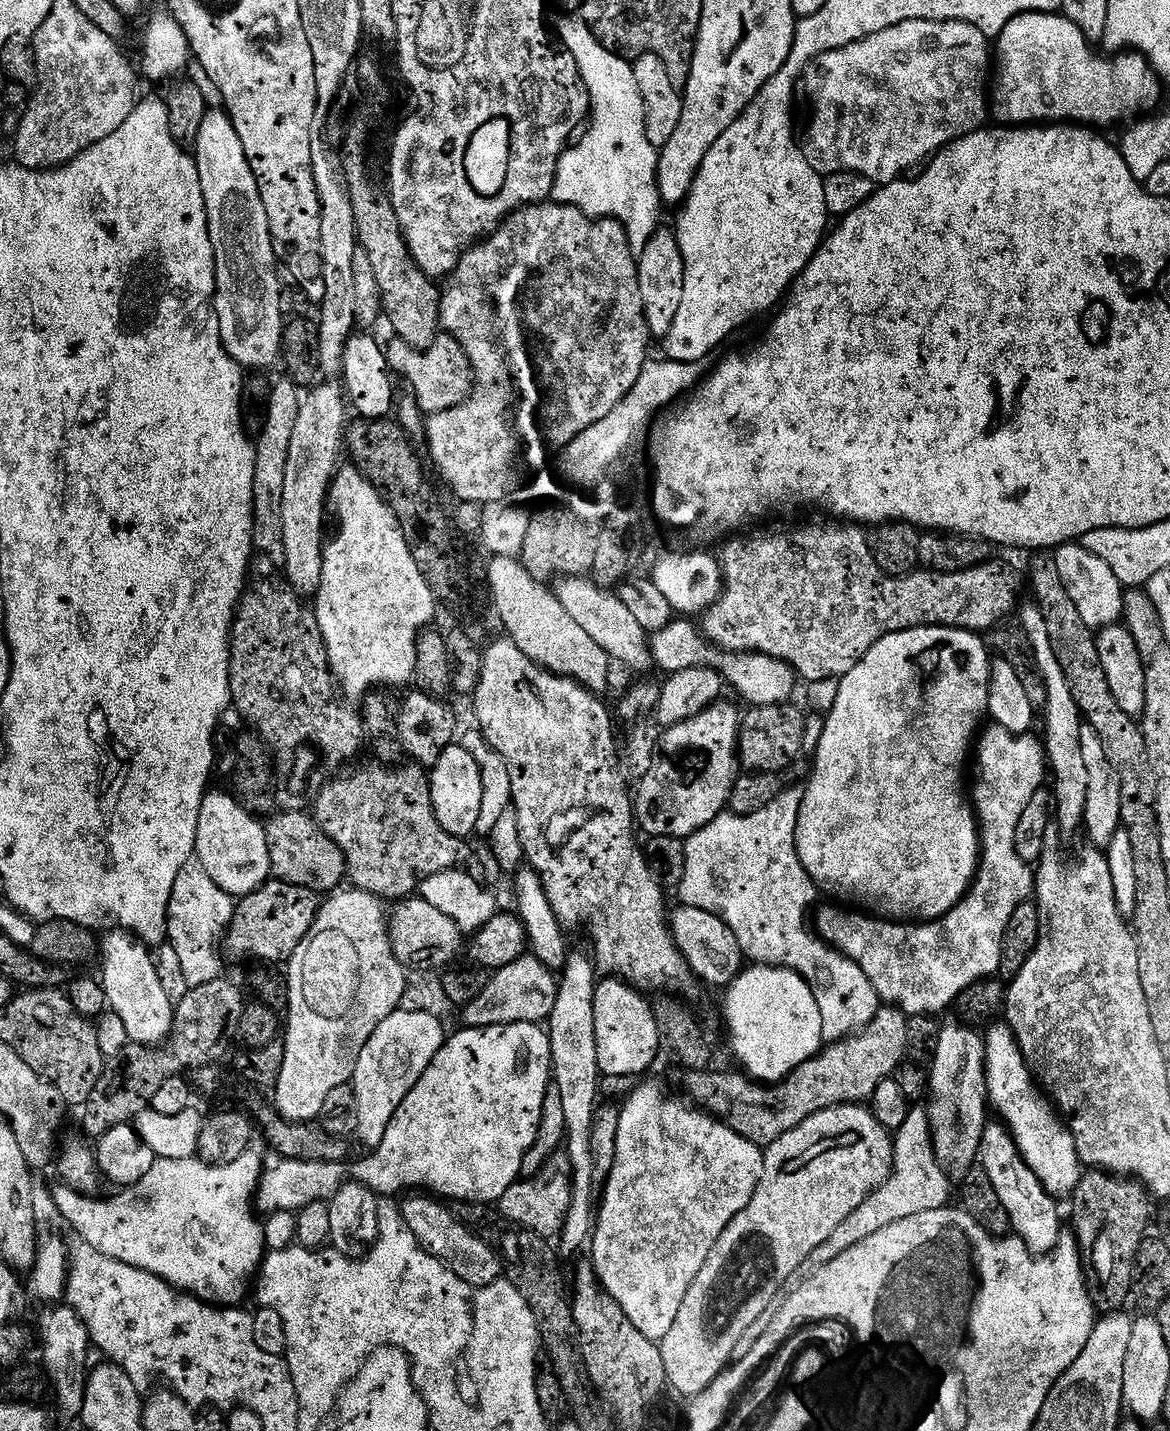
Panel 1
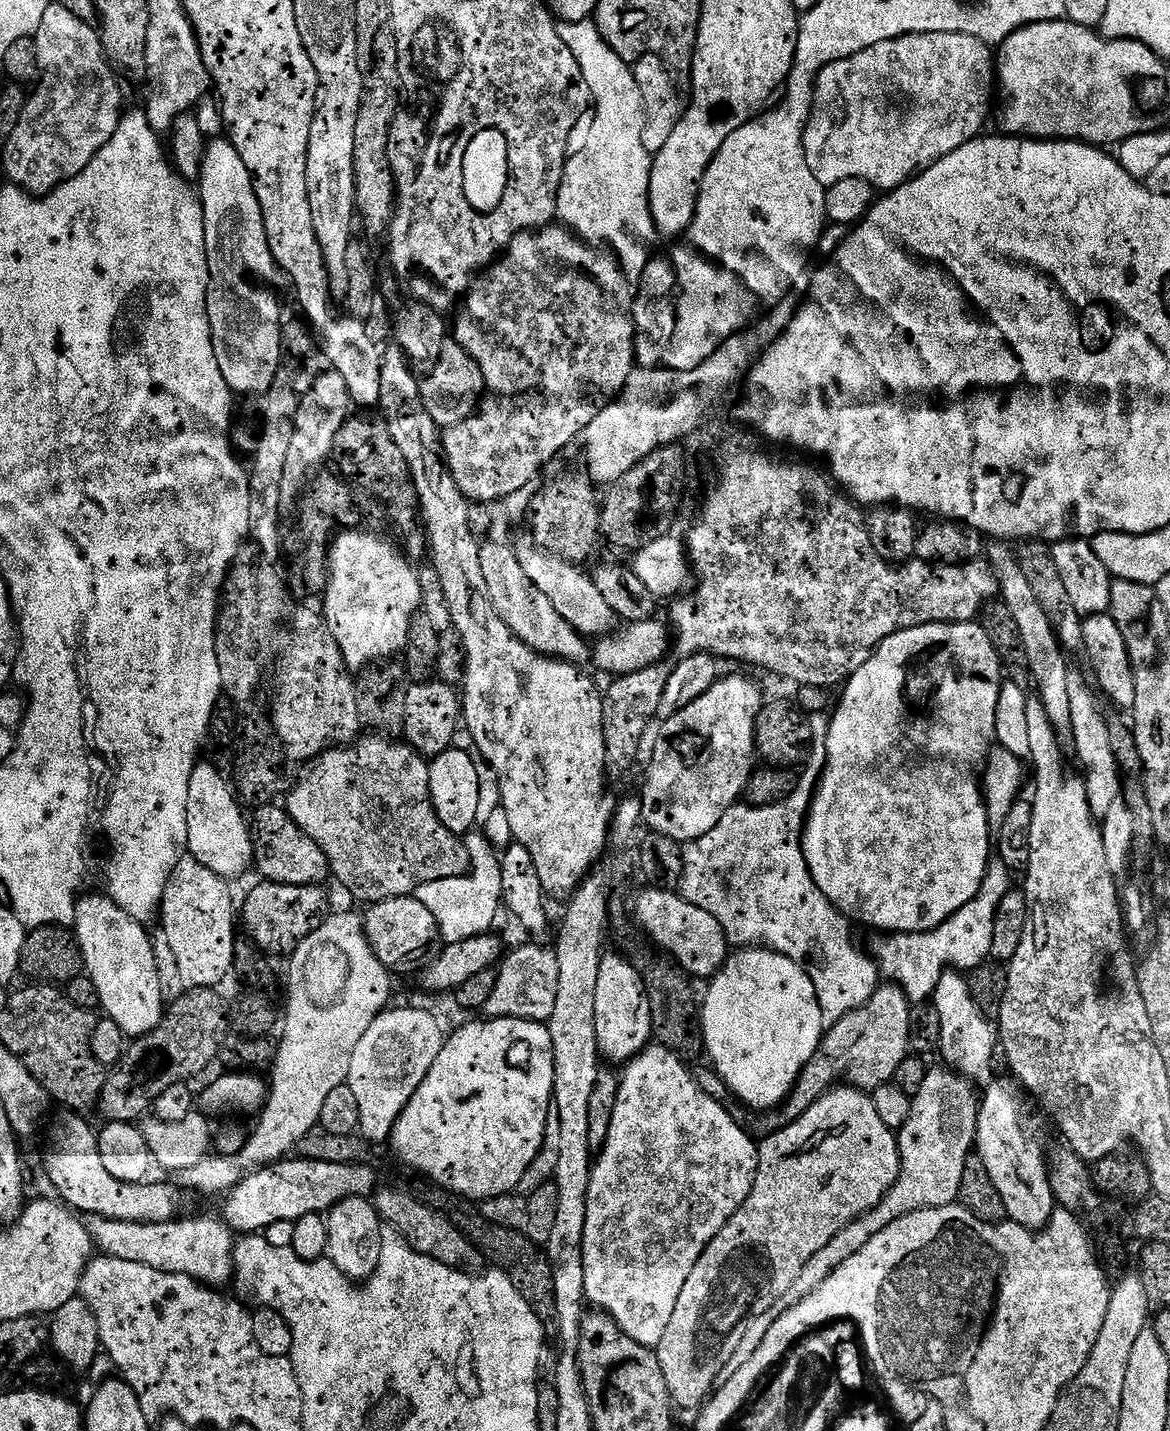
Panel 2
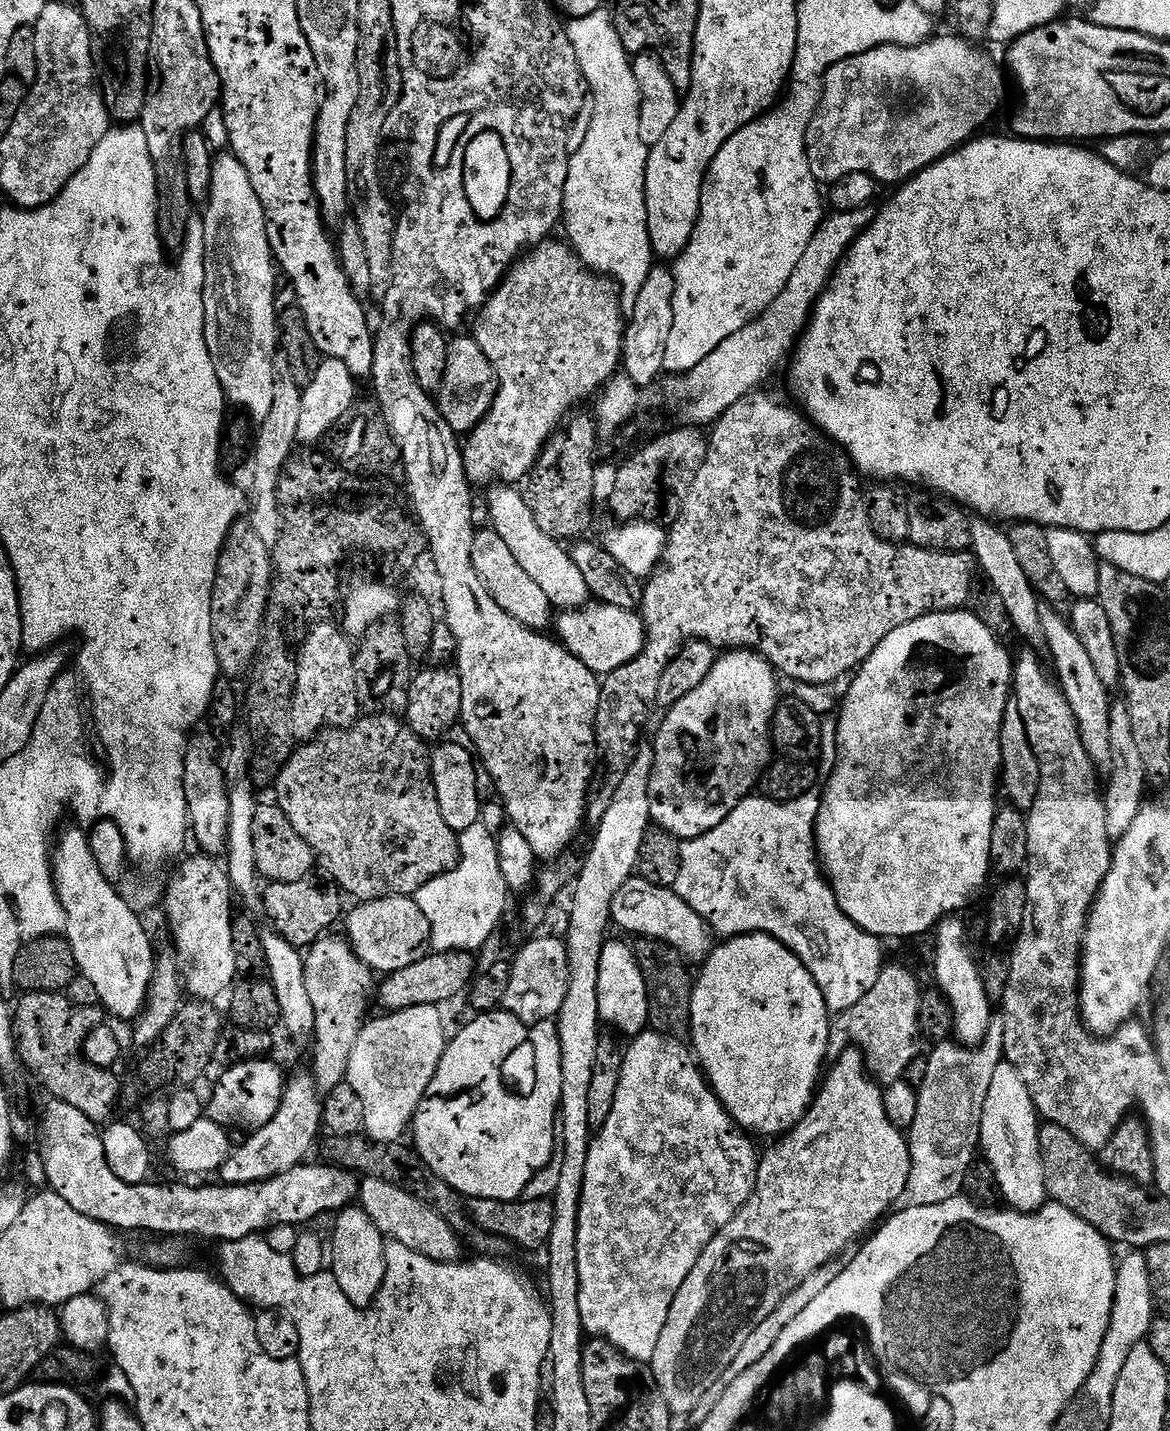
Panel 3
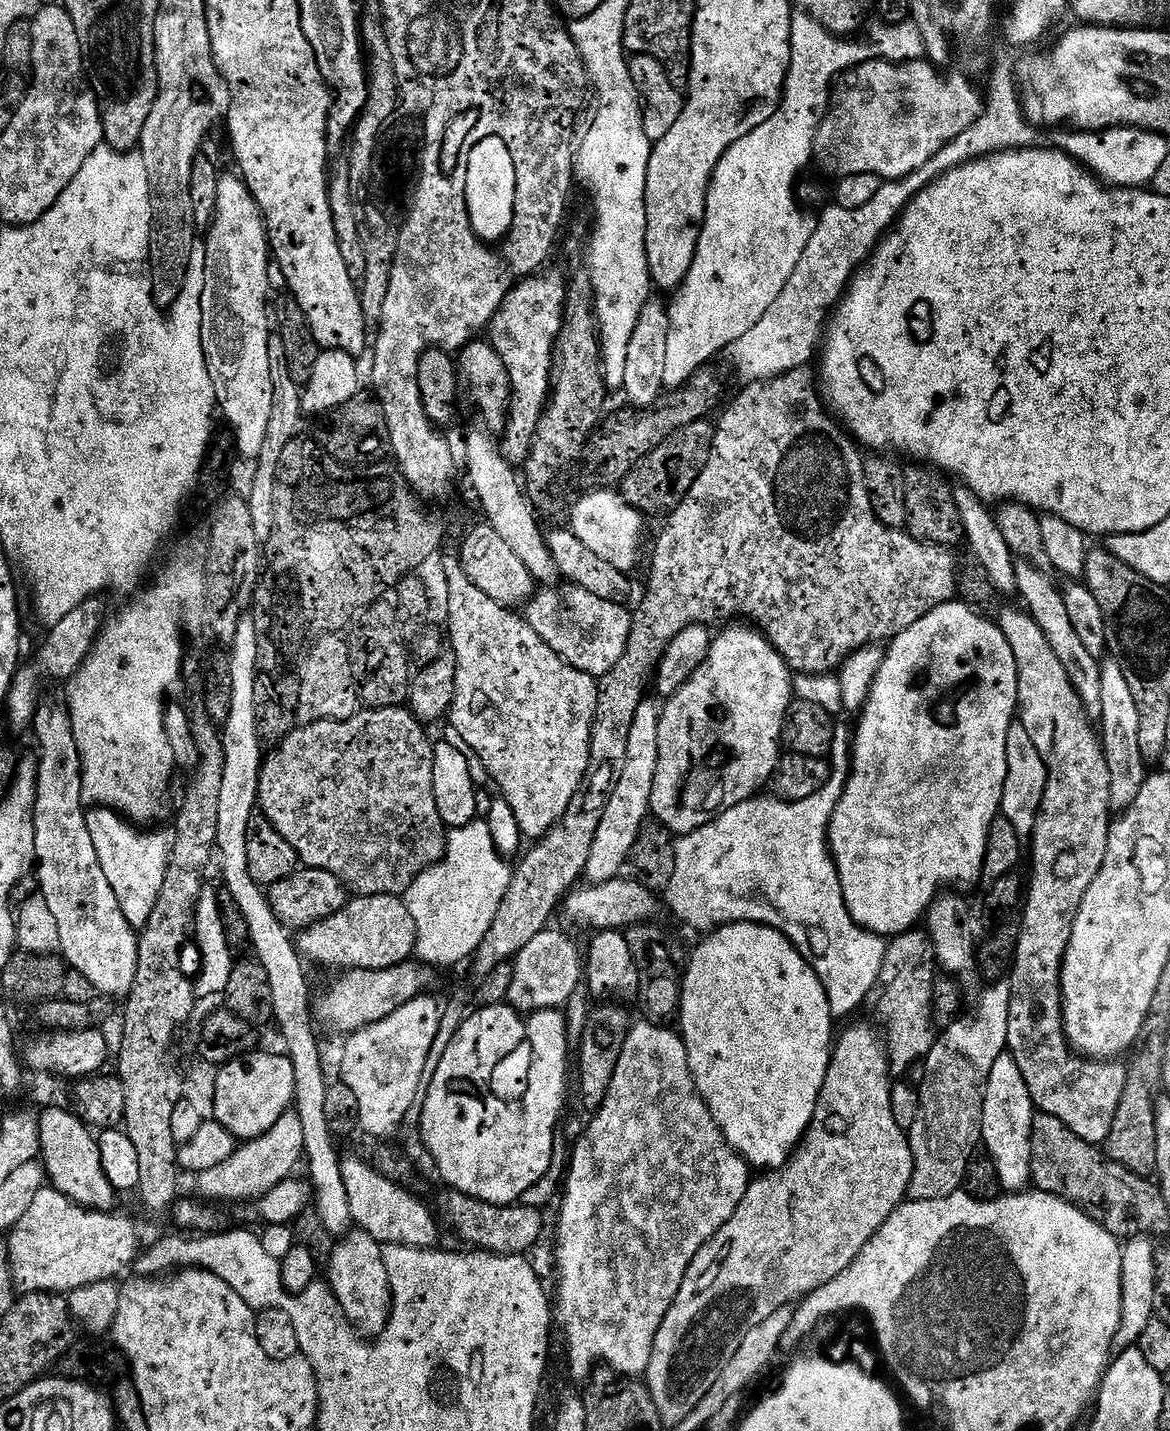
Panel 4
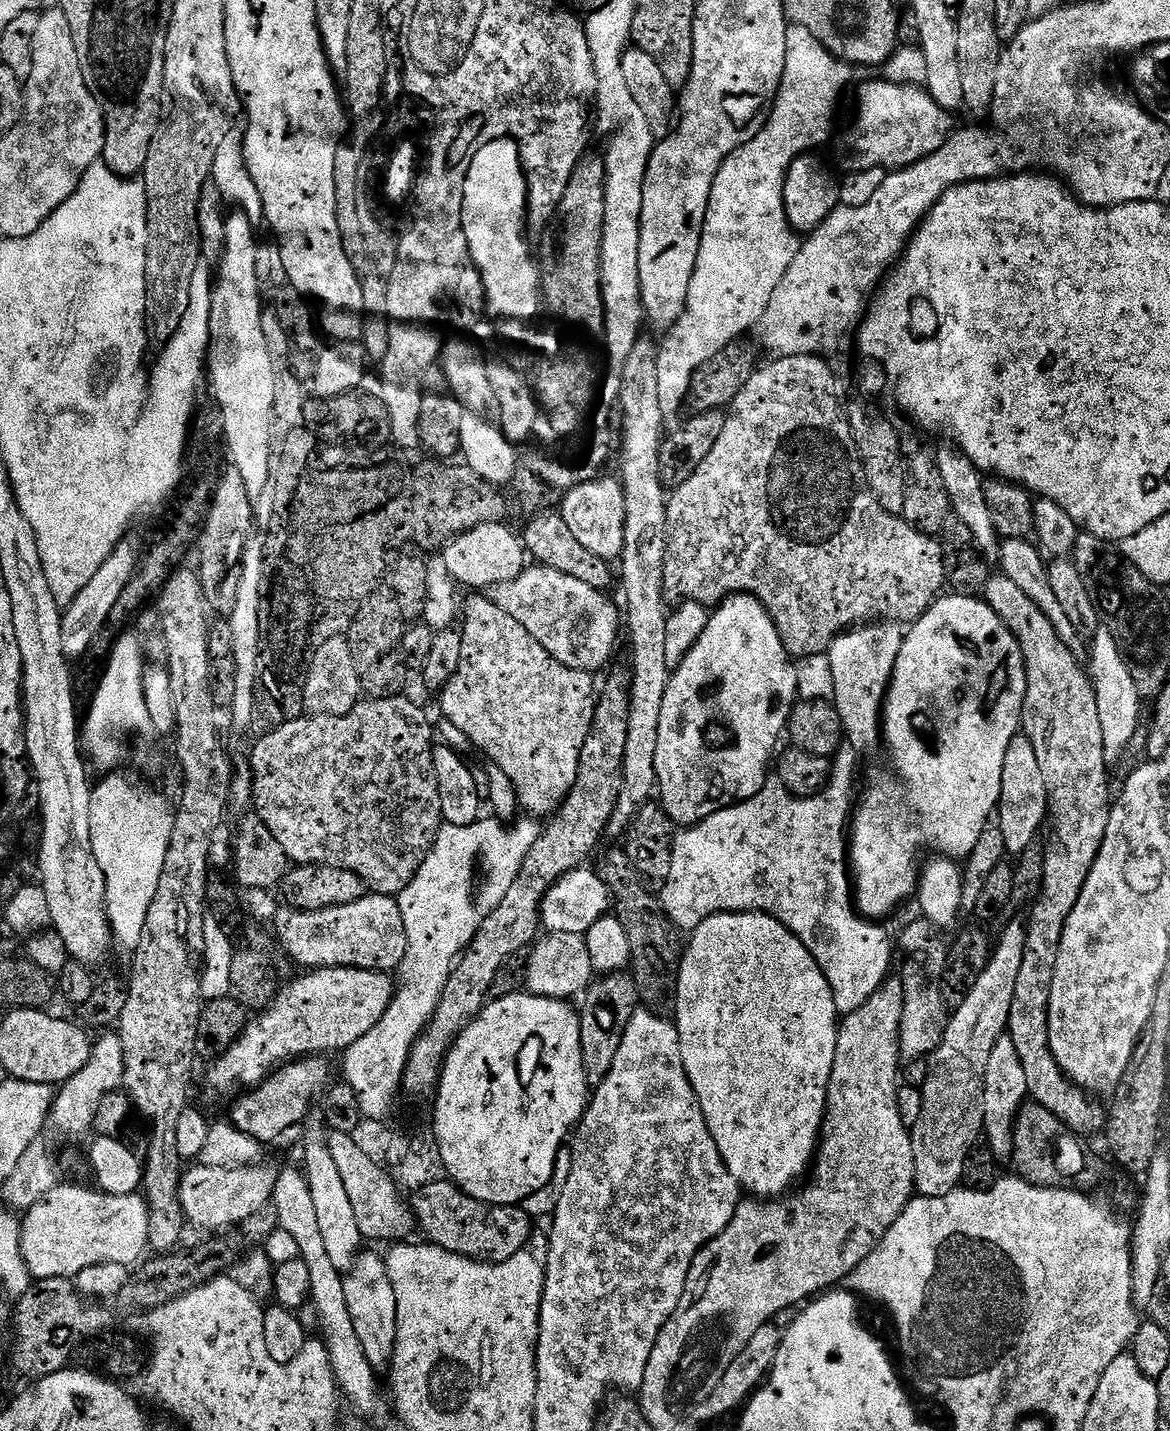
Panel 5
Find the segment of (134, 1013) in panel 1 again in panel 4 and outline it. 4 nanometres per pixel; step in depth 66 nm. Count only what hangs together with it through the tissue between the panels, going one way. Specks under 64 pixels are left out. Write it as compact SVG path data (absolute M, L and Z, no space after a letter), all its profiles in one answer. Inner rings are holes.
M41 706L36 709L31 731L36 732L36 744L40 747L36 765L36 815L32 817L36 830L34 876L40 883L39 895L58 922L59 955L71 971L86 974L101 997L127 997L138 974L138 932L120 909L94 848L71 718L63 707Z

